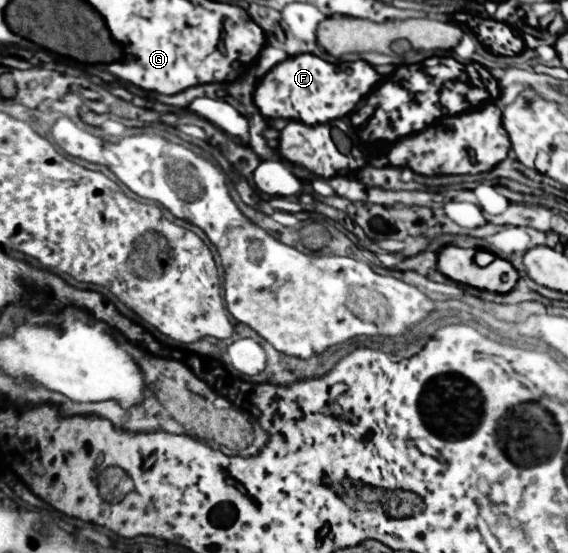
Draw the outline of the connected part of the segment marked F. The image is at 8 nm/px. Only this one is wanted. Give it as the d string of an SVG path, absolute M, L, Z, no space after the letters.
M296 55L278 63L266 77L258 83L254 91L254 103L266 119L294 119L306 125L330 123L334 119L346 117L370 93L384 75L380 75L370 63L346 61L346 63L328 63L316 55Z

